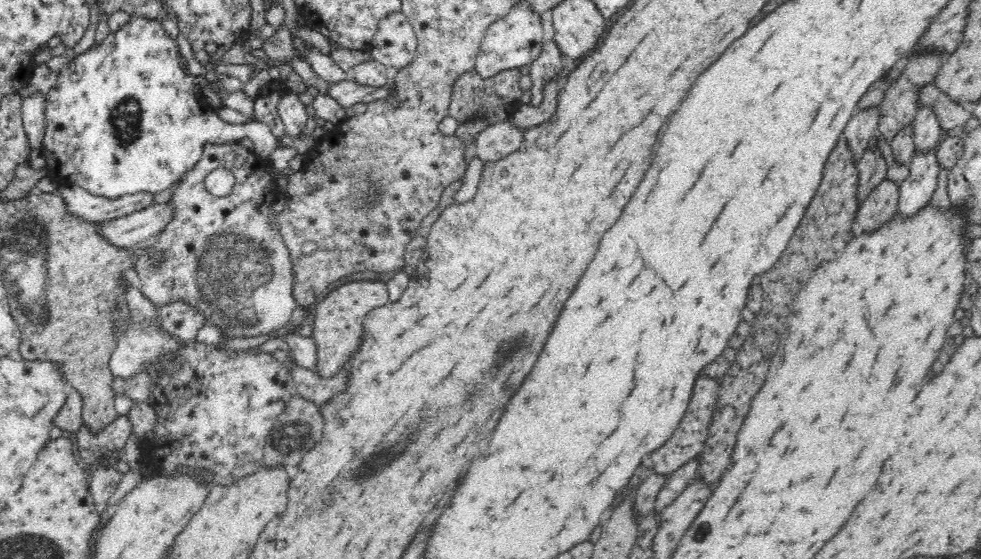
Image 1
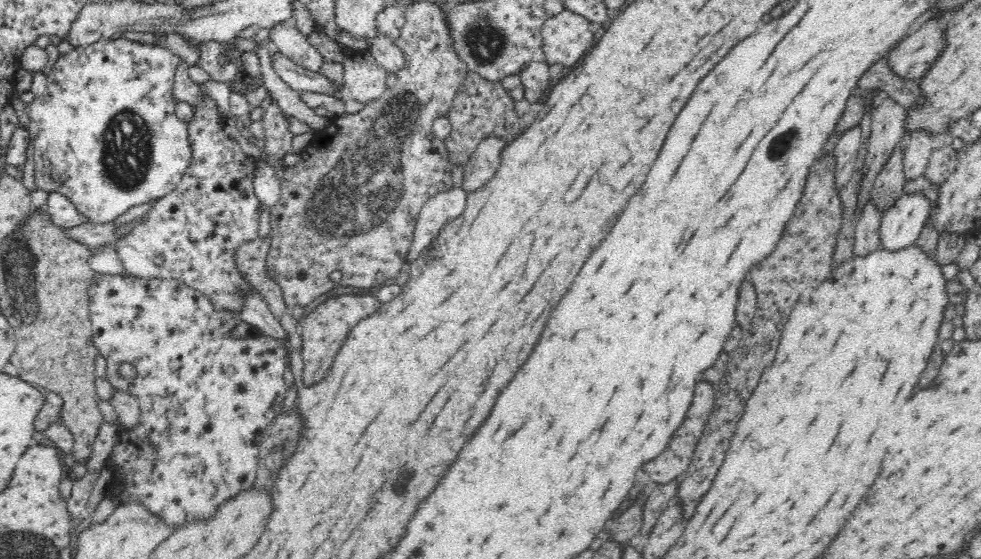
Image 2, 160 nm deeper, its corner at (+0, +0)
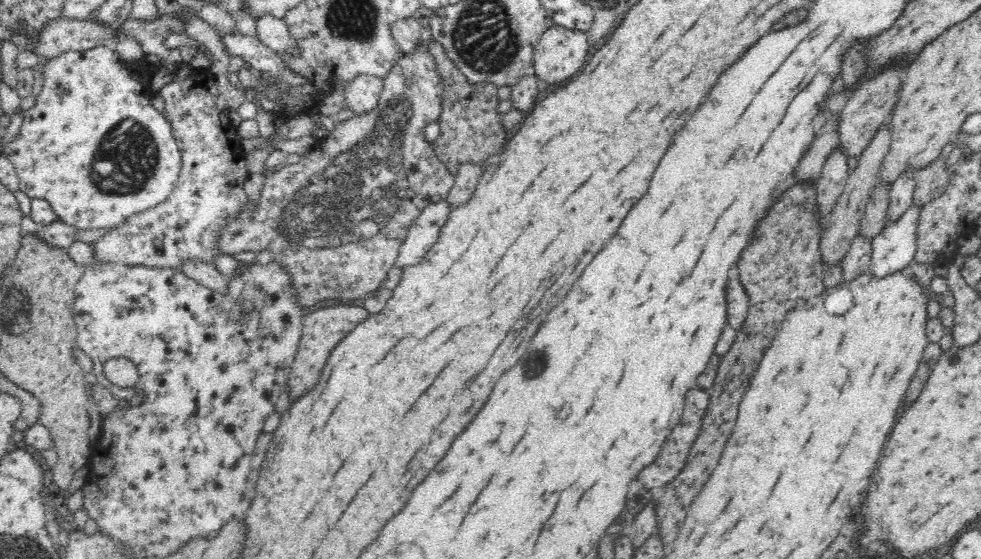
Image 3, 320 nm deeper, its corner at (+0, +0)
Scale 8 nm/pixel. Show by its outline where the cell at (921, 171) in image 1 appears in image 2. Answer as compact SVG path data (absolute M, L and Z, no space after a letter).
M903 195L883 214L878 234L886 250L896 252L916 244L930 215L931 204L924 195Z

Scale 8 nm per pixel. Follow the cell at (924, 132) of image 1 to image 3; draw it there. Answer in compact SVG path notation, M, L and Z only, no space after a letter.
M914 171L901 174L890 186L885 225L895 223L911 206L914 192Z

